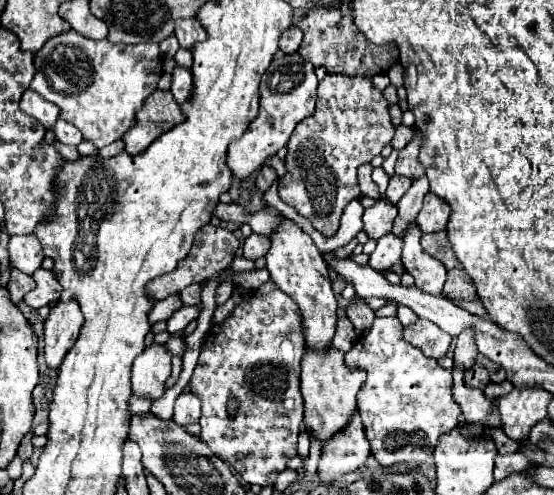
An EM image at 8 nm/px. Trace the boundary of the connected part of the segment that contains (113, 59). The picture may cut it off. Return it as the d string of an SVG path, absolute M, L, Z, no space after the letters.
M68 30L50 38L34 54L34 68L36 74L30 88L56 104L60 116L74 124L84 134L84 140L104 148L124 136L144 100L156 90L162 76L162 54L156 42L122 46L108 40L90 40Z

